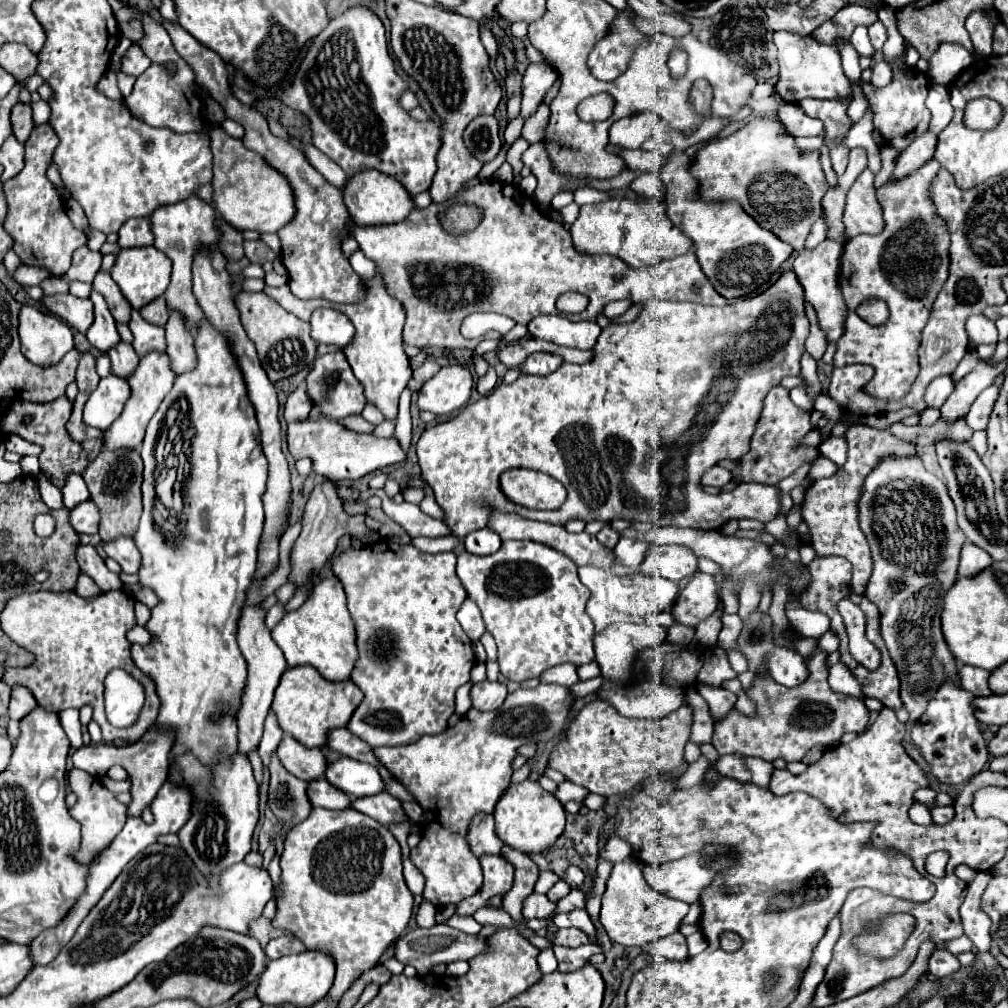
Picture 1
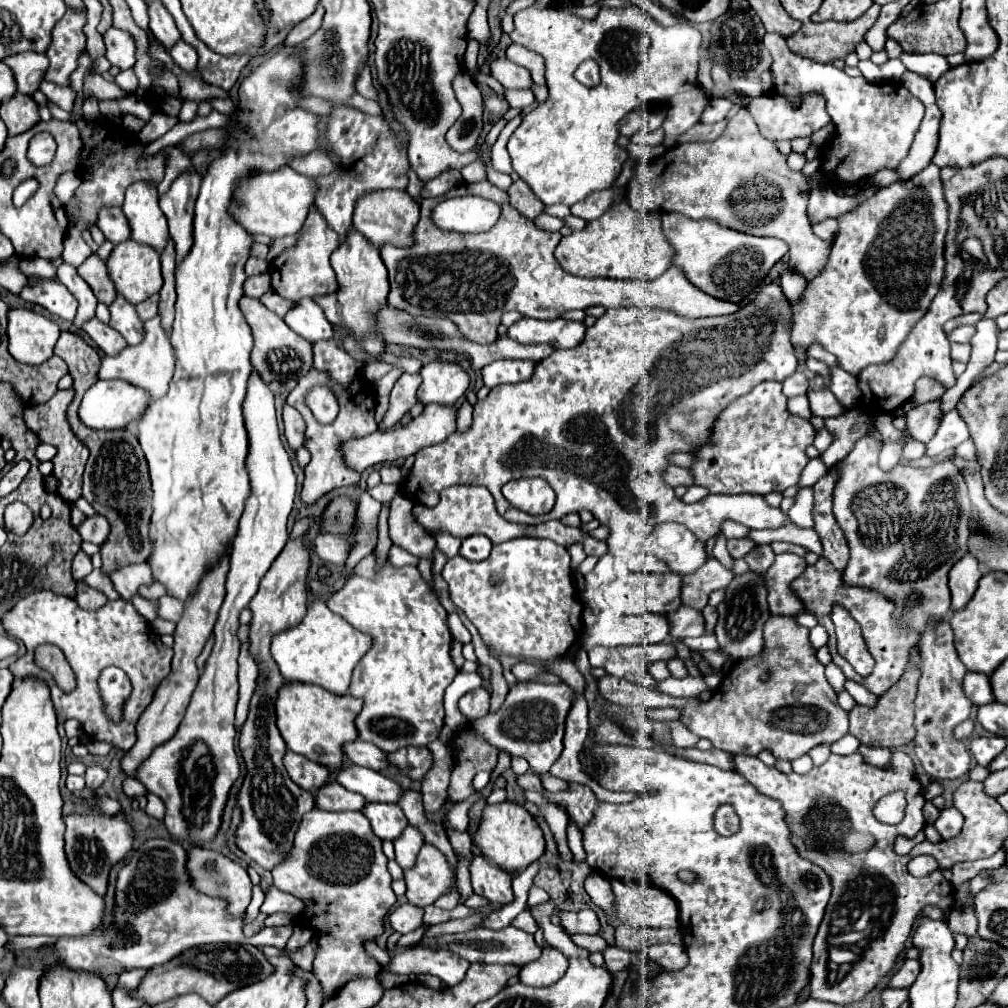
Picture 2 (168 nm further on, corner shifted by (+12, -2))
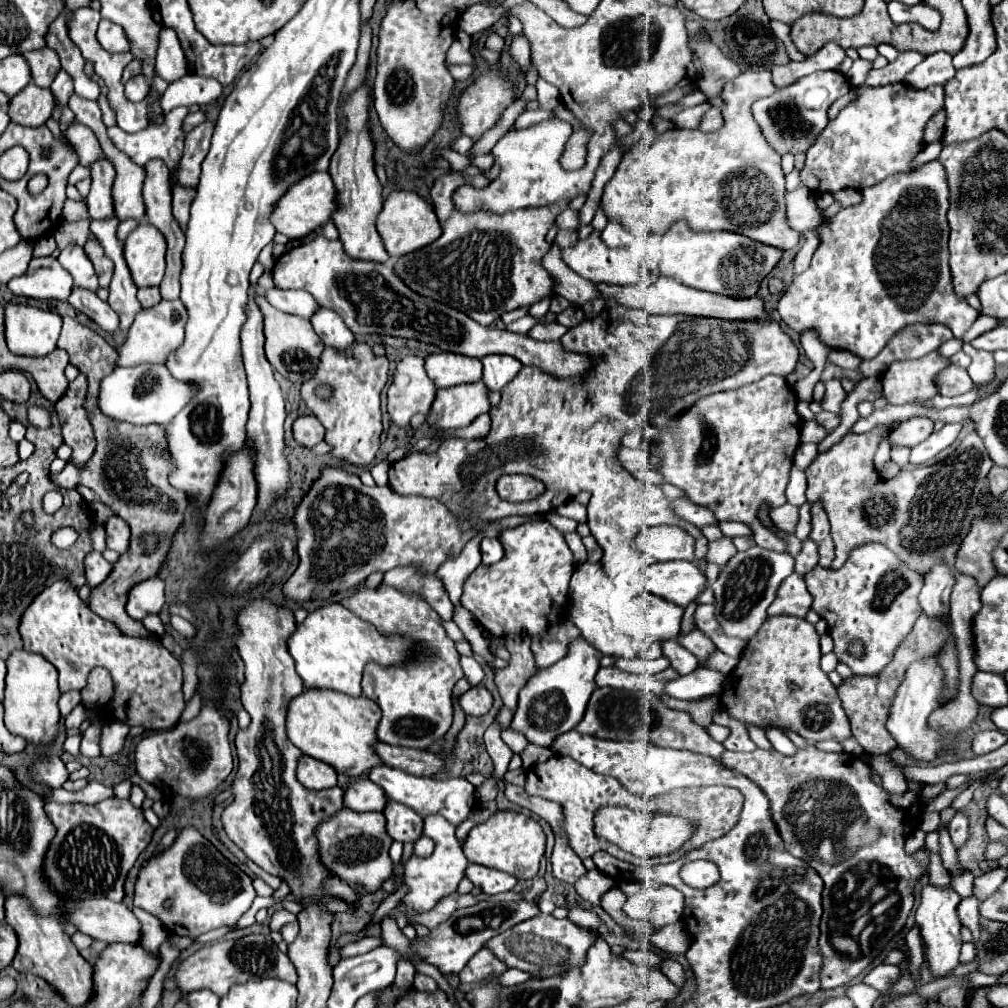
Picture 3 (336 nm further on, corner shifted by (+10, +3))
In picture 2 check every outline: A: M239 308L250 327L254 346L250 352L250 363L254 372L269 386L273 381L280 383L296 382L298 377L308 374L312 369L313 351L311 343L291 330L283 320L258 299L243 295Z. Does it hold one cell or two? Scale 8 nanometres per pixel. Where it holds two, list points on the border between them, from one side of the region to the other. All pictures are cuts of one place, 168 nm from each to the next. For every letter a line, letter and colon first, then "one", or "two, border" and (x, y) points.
A: one

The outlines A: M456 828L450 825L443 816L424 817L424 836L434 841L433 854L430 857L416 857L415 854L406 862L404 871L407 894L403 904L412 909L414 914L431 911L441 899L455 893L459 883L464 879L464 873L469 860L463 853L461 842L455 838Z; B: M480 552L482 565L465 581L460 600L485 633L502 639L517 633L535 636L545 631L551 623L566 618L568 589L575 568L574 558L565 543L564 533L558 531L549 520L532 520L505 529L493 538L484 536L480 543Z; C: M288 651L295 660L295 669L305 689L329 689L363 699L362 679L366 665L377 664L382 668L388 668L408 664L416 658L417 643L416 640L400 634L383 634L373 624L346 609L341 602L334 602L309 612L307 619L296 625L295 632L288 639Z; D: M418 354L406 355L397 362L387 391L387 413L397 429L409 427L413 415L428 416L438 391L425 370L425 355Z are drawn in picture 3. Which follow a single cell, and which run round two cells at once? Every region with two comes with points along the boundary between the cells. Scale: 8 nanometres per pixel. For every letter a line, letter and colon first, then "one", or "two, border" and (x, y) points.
A: one
B: two, border (498, 536), (502, 545), (503, 556), (492, 565), (482, 565)
C: one
D: one

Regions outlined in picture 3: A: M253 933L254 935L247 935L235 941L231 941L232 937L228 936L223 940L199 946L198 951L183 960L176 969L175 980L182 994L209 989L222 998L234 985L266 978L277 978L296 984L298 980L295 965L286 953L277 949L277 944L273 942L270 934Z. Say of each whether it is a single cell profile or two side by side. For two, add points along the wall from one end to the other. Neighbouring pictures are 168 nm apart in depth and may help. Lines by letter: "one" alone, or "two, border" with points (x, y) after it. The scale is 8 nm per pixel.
A: one

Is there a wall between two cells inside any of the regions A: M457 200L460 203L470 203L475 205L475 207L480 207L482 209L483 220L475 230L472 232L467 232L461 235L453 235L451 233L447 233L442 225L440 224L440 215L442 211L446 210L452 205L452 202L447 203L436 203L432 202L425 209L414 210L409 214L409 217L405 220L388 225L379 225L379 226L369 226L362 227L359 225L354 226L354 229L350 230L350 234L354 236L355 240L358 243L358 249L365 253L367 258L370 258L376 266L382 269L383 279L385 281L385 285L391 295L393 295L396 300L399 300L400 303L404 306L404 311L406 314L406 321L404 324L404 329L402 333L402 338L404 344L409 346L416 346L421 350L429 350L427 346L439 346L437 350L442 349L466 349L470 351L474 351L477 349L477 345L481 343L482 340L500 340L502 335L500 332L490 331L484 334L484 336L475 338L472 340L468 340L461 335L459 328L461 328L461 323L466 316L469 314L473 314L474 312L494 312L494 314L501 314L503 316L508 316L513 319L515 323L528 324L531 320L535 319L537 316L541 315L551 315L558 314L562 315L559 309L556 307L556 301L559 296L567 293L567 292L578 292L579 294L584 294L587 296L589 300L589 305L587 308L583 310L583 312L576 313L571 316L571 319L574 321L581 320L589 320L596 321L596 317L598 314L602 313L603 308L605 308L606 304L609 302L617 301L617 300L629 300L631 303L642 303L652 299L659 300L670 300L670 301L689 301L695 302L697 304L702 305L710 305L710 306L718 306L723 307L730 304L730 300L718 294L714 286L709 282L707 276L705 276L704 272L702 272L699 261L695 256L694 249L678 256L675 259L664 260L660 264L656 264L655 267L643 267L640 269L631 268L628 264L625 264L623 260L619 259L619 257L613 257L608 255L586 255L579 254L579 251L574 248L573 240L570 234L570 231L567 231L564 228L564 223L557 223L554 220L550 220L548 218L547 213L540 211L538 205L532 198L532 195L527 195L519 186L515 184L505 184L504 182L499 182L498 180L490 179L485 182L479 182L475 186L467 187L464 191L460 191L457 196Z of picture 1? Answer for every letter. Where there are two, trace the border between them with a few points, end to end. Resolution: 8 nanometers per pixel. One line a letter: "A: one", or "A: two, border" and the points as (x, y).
A: one

